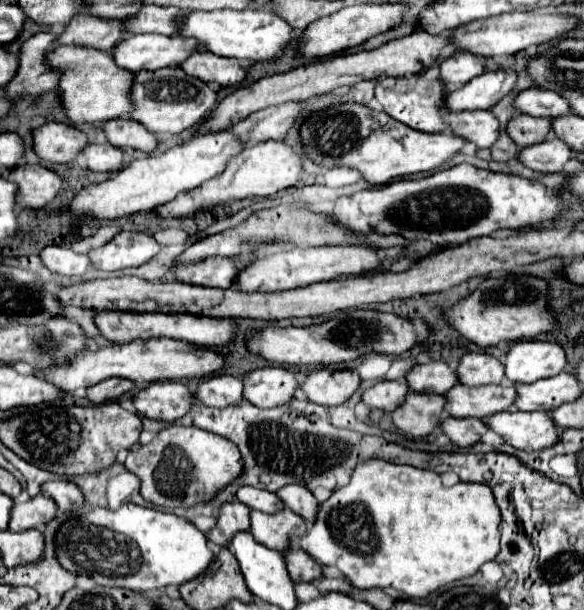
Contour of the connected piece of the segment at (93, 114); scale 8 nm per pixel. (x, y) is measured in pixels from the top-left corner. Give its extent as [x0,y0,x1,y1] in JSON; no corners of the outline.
[46,45,132,125]

